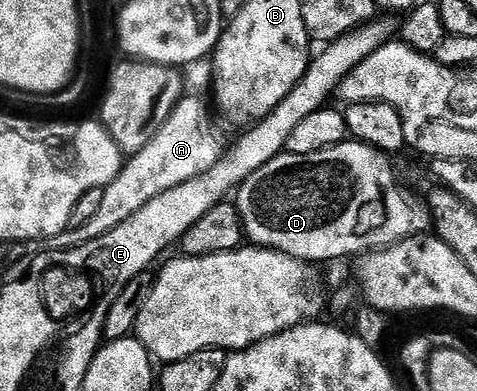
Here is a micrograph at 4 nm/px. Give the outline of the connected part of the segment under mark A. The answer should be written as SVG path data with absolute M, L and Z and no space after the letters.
M183 97L173 108L169 120L159 130L159 134L153 136L153 140L149 140L149 144L145 144L145 148L141 148L124 161L120 174L105 187L101 205L89 220L89 224L81 224L81 228L76 230L70 228L62 230L57 236L46 239L47 243L50 246L68 246L70 250L75 249L76 246L84 246L87 242L105 236L105 232L117 228L117 224L129 220L129 216L133 216L133 212L137 212L145 204L149 204L149 200L153 200L153 196L161 196L161 192L165 192L169 188L177 188L177 184L185 184L185 180L196 178L198 174L203 174L209 168L213 168L213 164L217 164L217 160L221 156L221 146L219 150L219 138L213 131L207 130L206 122L206 104L199 98Z

